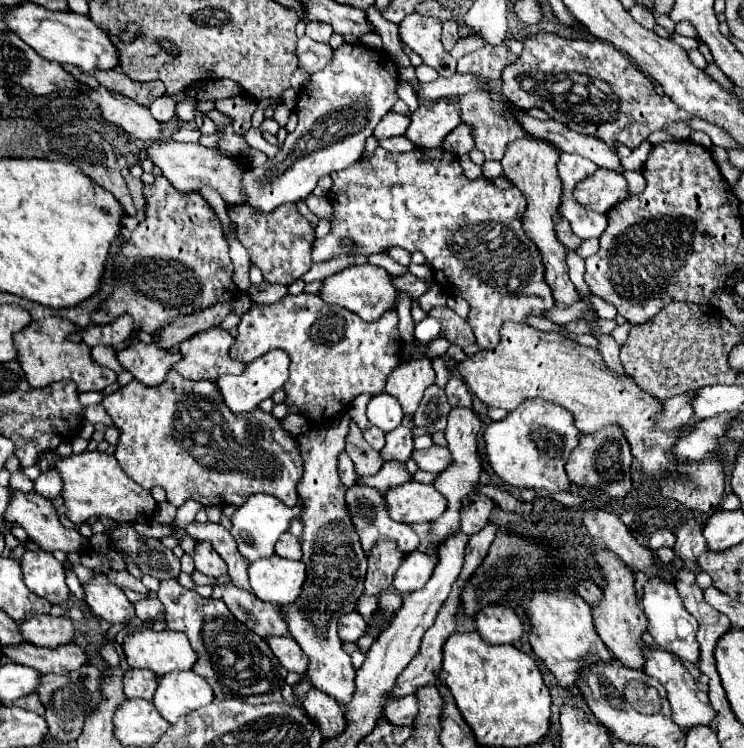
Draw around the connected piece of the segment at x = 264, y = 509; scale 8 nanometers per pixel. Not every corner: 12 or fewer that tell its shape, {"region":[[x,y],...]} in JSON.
{"region":[[257,493],[233,515],[231,535],[251,561],[301,519],[303,505]]}

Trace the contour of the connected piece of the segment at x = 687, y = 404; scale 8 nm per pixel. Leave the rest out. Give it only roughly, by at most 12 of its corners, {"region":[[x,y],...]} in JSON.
{"region":[[693,391],[663,401],[661,429],[675,429],[693,417]]}

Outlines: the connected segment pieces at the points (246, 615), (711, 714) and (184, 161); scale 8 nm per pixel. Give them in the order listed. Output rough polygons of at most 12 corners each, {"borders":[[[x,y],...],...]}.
{"borders":[[[231,583],[215,585],[237,621],[263,639],[289,635],[279,605]],[[657,645],[645,673],[667,691],[671,719],[683,729],[711,725],[715,709],[681,661]],[[157,141],[147,157],[179,191],[243,203],[249,165],[201,143]]]}

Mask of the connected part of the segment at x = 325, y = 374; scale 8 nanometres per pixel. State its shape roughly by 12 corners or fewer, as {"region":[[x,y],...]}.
{"region":[[319,295],[241,317],[231,357],[287,351],[293,413],[325,423],[401,363],[395,309]]}

